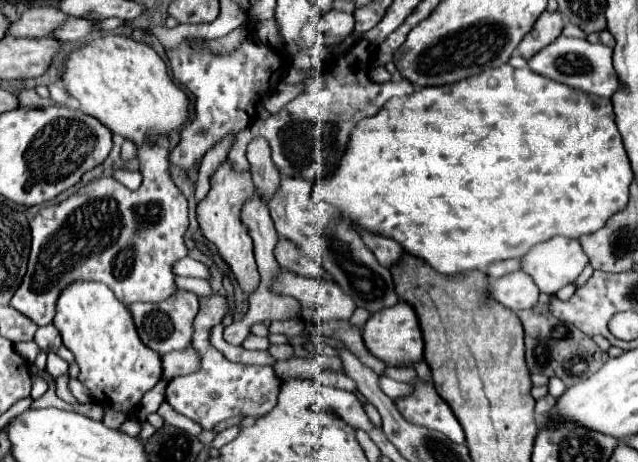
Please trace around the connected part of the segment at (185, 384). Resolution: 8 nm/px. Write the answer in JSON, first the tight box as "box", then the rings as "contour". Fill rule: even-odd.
{"box":[165,293,281,431],"contour":[[[211,293],[199,301],[199,313],[193,321],[193,349],[199,353],[201,365],[197,371],[189,375],[181,375],[171,379],[165,391],[165,401],[181,415],[199,423],[205,431],[215,427],[219,421],[229,417],[261,417],[271,411],[277,403],[281,379],[273,371],[273,367],[261,365],[241,365],[227,361],[209,342],[209,330],[221,323],[228,312],[227,297]]]}

